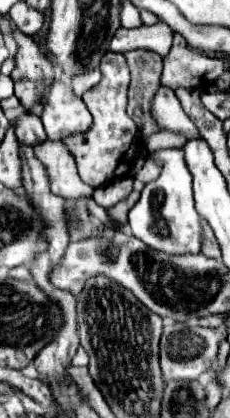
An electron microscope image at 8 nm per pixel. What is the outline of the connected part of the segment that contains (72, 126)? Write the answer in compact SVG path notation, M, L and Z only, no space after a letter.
M54 81L40 101L42 123L46 125L46 135L52 141L60 141L68 135L78 135L86 131L92 123L92 115L84 101L74 93L70 85Z

